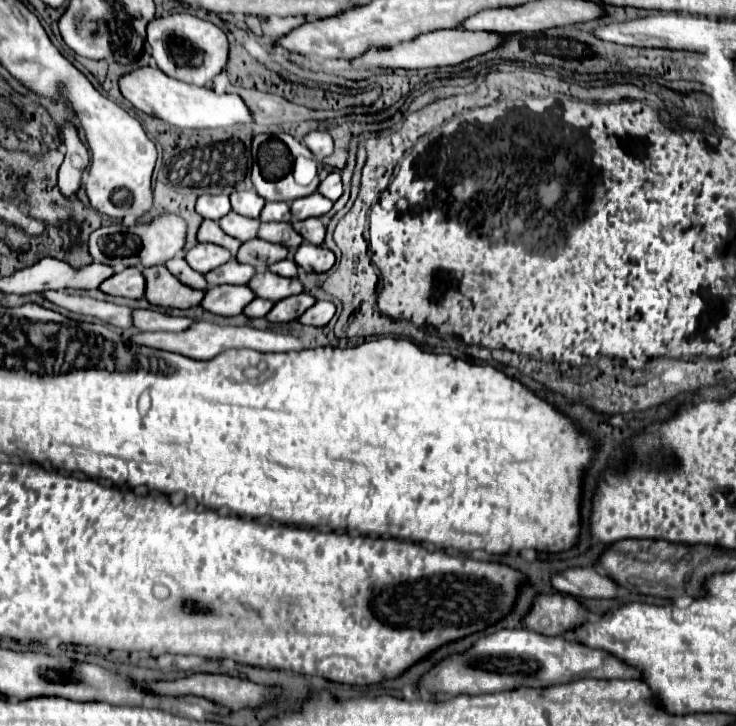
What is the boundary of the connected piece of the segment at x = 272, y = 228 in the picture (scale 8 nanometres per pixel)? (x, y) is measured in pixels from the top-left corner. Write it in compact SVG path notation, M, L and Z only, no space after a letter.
M262 222L258 228L258 238L286 244L290 248L290 258L294 256L294 250L302 244L302 236L292 228L290 222Z

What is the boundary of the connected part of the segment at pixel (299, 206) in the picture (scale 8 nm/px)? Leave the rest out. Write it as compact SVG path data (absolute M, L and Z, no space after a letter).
M314 192L310 196L304 196L304 198L298 198L292 202L292 206L290 206L292 222L306 220L312 216L322 216L322 214L330 212L330 208L332 208L332 200L324 198L320 192Z

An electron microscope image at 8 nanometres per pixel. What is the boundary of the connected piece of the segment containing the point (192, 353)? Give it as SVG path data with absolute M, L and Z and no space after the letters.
M194 322L194 328L188 328L186 332L174 334L174 332L140 332L132 336L132 342L140 346L150 346L158 350L170 350L184 354L194 360L210 360L218 356L220 352L228 348L252 348L258 352L290 352L290 350L302 350L302 342L292 334L278 334L270 330L258 330L252 326L220 326L210 322Z

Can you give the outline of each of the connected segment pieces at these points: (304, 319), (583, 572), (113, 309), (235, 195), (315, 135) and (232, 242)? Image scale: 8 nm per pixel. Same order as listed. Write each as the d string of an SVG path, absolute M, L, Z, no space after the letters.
M318 300L318 302L316 302L312 308L308 308L298 320L300 320L302 324L326 326L326 324L332 320L334 312L336 312L334 302L330 302L330 300Z
M592 566L588 568L566 568L564 572L556 572L550 578L552 586L574 598L614 598L616 584L606 580L606 576L598 574Z
M44 292L48 300L52 300L56 306L62 306L72 312L82 312L94 318L100 318L102 322L108 322L118 328L130 328L132 326L132 308L118 306L112 302L100 302L88 296L72 296L66 292Z
M246 190L246 192L232 192L230 194L230 202L232 202L232 210L240 216L248 216L248 218L260 218L260 210L264 208L266 200L260 198L254 190Z
M310 132L304 136L302 142L310 148L314 158L318 158L320 162L334 152L334 140L328 136L328 132Z
M204 220L204 222L202 222L202 226L200 226L200 230L198 230L198 242L212 242L212 244L224 246L224 248L228 248L234 256L236 256L240 244L242 244L240 240L224 234L222 228L220 228L214 220Z

